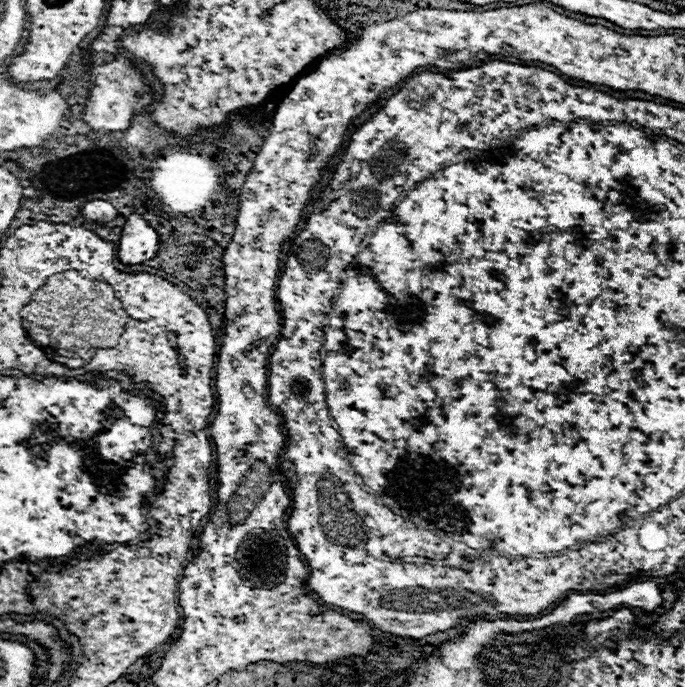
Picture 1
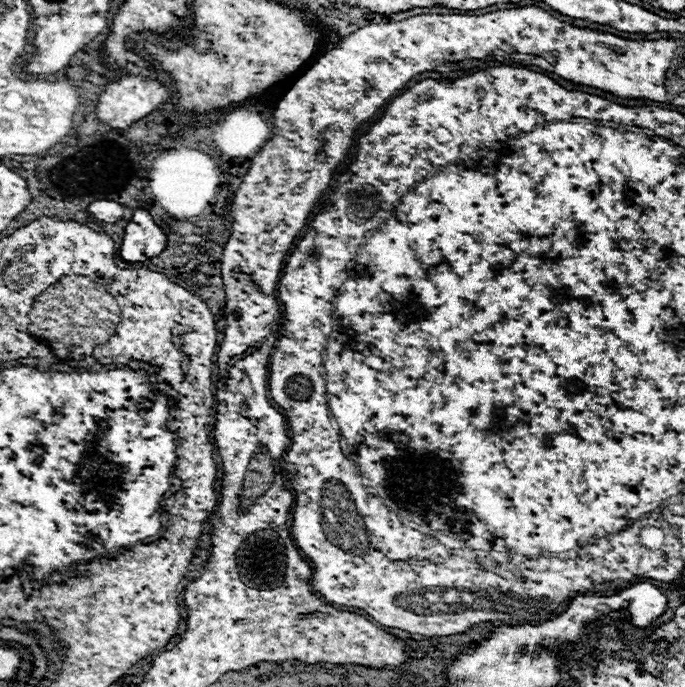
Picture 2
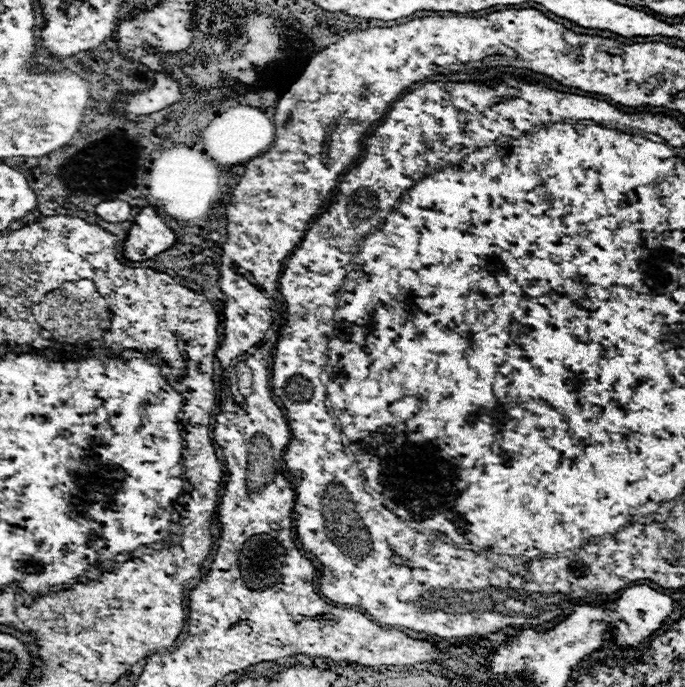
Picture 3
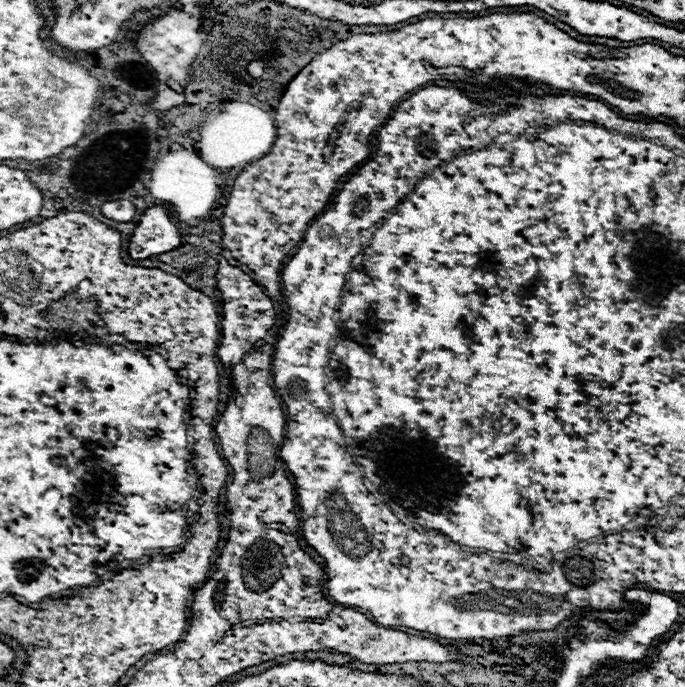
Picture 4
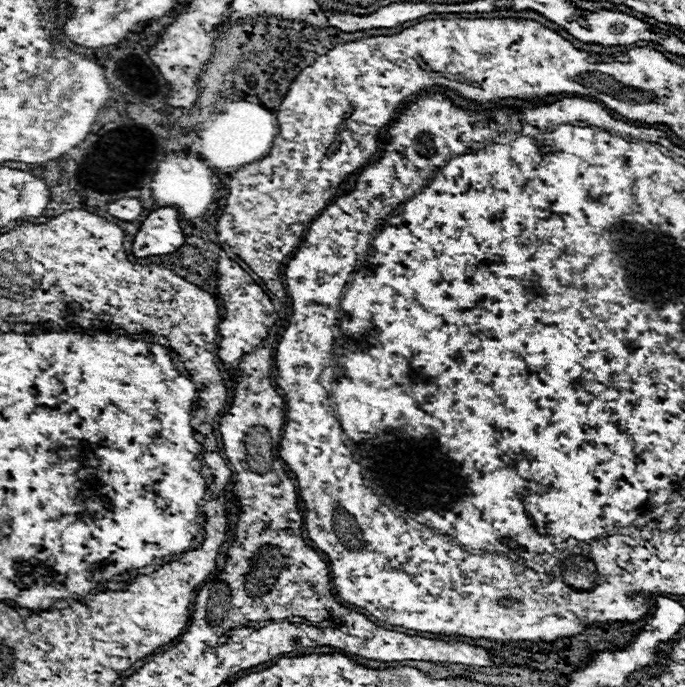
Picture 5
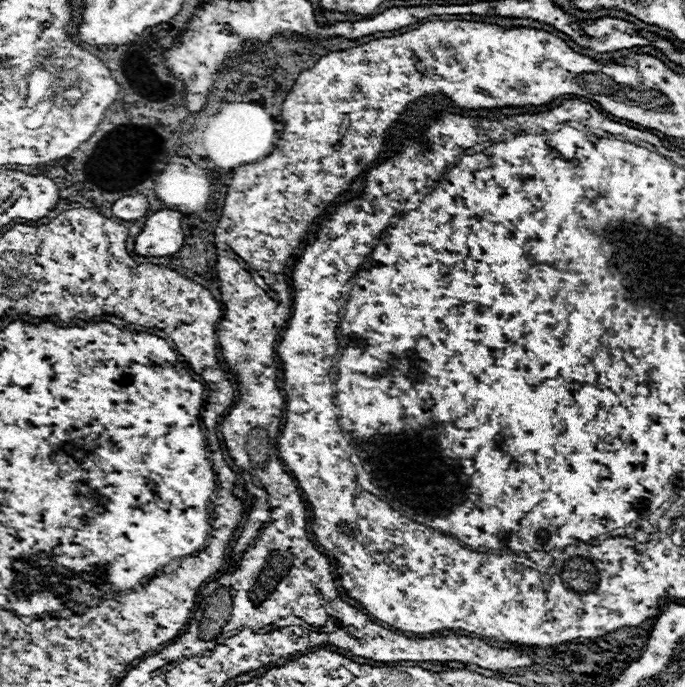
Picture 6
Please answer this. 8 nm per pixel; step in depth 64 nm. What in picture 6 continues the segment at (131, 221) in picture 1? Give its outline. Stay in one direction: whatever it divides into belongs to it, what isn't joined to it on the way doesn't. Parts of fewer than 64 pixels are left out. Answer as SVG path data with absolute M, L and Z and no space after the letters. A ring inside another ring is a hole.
M164 208L152 216L148 216L144 230L138 234L134 252L138 256L170 256L184 246L184 230L182 230L182 212Z

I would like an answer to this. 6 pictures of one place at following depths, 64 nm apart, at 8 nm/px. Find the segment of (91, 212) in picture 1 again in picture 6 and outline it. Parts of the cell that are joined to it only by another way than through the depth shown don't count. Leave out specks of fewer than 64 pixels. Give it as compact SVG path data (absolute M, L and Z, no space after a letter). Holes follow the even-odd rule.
M134 194L134 196L124 196L112 204L114 216L122 220L140 220L148 214L148 196L144 194Z

